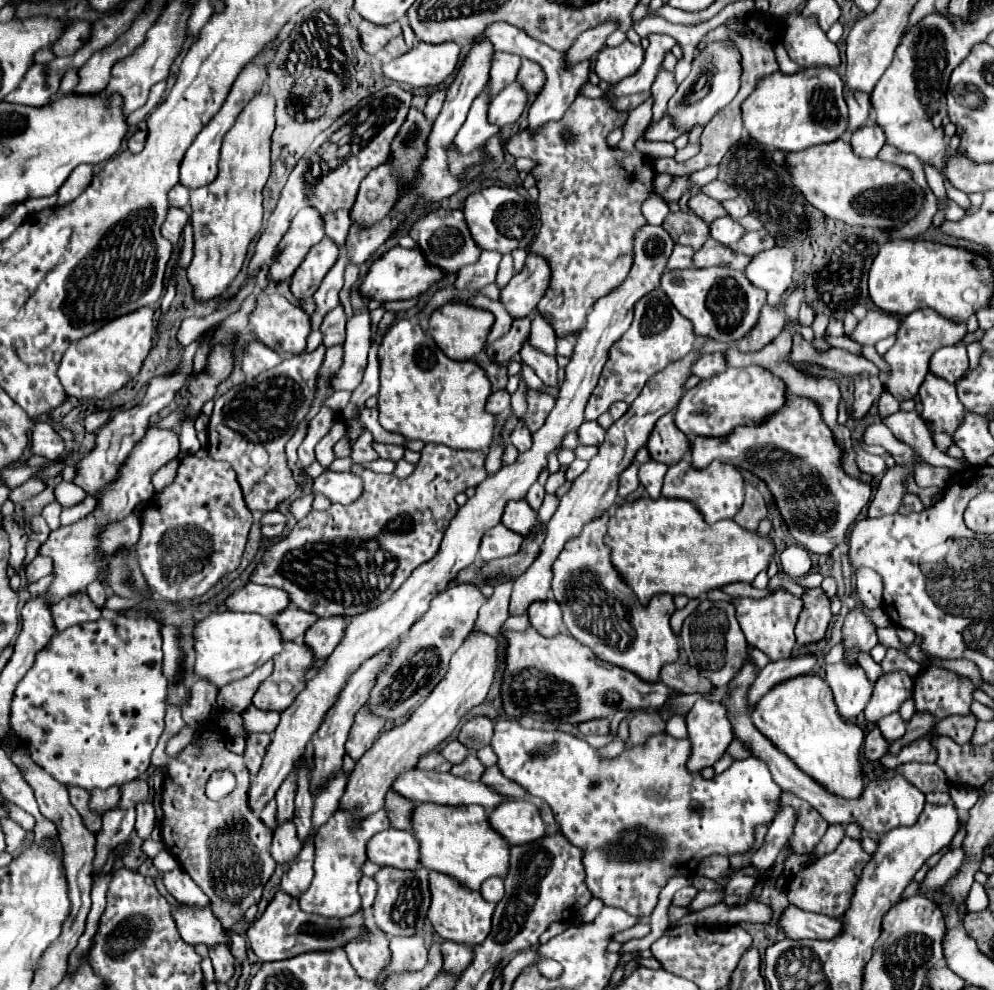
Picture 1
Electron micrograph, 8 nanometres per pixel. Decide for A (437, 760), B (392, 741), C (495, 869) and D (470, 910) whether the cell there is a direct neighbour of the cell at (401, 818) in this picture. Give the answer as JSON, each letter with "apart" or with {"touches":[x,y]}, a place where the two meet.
{"A":"apart","B":{"touches":[385,797]},"C":{"touches":[412,816]},"D":"apart"}

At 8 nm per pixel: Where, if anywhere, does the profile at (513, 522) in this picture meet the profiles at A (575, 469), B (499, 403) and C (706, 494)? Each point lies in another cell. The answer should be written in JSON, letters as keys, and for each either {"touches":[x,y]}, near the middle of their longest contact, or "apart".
{"A":"apart","B":"apart","C":"apart"}

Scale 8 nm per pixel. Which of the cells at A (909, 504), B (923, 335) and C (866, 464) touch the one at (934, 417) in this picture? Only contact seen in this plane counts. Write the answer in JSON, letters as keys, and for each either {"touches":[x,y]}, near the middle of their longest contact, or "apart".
{"A":"apart","B":{"touches":[922,382]},"C":"apart"}

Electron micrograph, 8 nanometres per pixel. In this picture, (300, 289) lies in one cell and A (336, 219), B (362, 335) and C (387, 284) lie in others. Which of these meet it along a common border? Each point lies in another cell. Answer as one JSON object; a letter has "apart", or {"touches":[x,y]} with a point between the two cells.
{"A":{"touches":[333,241]},"B":"apart","C":"apart"}

